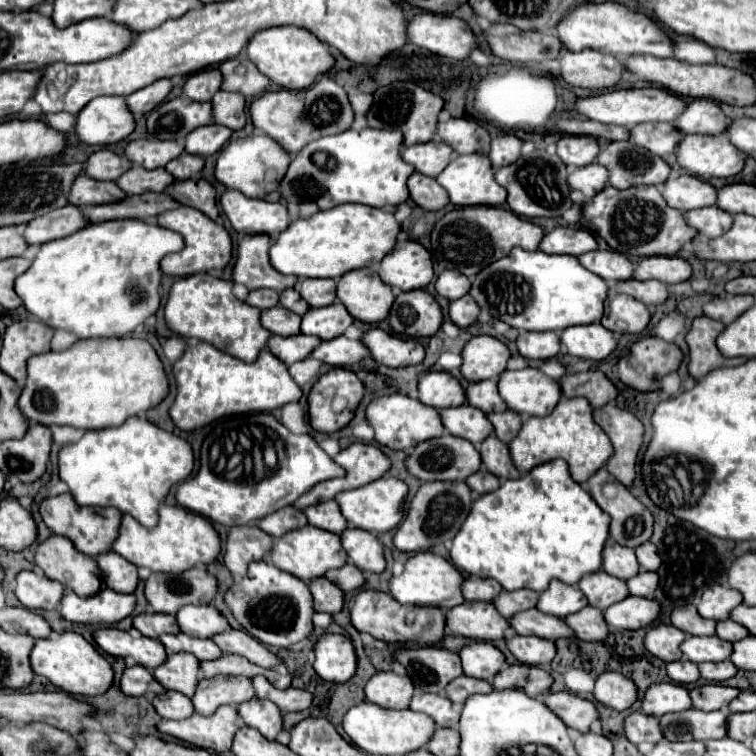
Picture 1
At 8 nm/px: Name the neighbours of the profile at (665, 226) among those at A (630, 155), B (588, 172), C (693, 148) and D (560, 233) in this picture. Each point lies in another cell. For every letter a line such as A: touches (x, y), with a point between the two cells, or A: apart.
A: touches (633, 186)
B: touches (596, 193)
C: apart
D: touches (587, 229)

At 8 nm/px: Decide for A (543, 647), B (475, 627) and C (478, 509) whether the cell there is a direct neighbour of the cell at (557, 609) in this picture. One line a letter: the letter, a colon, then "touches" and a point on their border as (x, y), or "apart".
A: apart
B: apart
C: touches (560, 581)

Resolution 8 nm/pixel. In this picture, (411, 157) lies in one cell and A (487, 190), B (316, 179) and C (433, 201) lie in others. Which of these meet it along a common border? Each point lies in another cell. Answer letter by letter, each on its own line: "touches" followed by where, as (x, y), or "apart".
A: touches (446, 166)
B: touches (405, 160)
C: touches (425, 174)

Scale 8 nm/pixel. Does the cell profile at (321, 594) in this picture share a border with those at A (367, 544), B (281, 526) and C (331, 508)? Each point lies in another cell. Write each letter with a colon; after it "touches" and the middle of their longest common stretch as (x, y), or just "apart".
A: apart
B: apart
C: apart

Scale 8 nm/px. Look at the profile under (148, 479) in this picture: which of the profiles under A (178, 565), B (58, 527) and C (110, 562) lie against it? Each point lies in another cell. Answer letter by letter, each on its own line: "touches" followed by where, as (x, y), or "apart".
A: touches (143, 524)
B: touches (94, 506)
C: apart

